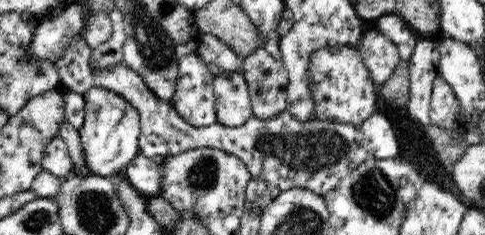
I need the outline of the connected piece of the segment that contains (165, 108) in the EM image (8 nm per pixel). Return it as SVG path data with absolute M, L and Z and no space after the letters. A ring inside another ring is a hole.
M83 35L73 38L69 42L69 47L65 49L63 57L55 63L59 72L60 86L79 95L86 94L93 88L103 88L123 96L139 114L139 141L137 141L137 146L139 146L139 152L145 157L152 158L154 155L159 155L167 158L197 148L223 150L237 156L239 160L243 161L247 166L247 170L251 172L252 177L260 177L260 179L266 181L267 187L274 199L281 195L283 191L293 188L308 189L324 197L354 169L357 169L359 165L372 157L371 153L367 151L367 148L363 144L363 134L359 127L341 124L341 122L319 120L319 118L303 123L295 120L287 110L283 110L276 116L266 120L259 120L252 115L239 127L225 127L217 121L214 124L203 127L189 125L177 113L173 104L169 104L167 100L159 100L147 88L145 82L141 80L141 76L131 70L131 68L124 65L117 65L117 67L111 67L102 72L91 72L89 70L91 55L92 50L89 44L85 42Z

